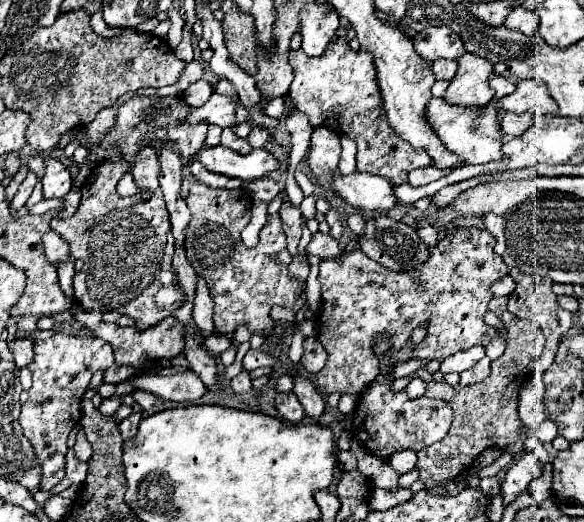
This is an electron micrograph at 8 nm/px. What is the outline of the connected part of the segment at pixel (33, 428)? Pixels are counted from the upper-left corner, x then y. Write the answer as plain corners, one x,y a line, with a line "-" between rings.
57,332
47,340
35,340
35,358
27,366
33,372
33,386
29,390
27,402
21,406
19,424
41,460
43,490
55,488
65,478
67,434
81,420
81,398
87,392
91,376
99,370
107,370
111,364
113,350
101,338
69,336

